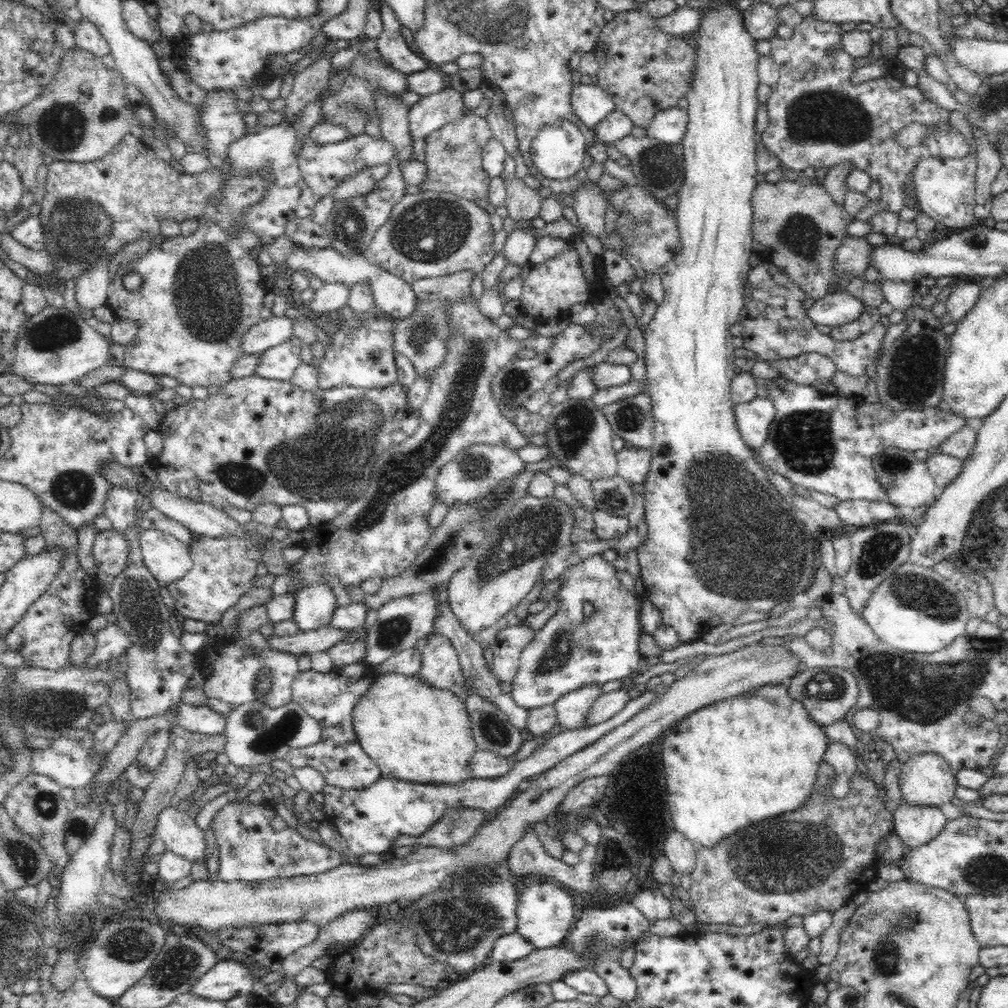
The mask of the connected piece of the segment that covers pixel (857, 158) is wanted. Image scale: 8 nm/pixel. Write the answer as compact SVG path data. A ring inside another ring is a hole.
M808 17L794 28L794 36L788 40L782 40L777 35L768 38L771 43L771 57L779 67L779 82L770 88L770 95L764 98L767 104L769 123L761 140L770 152L778 156L781 164L787 166L790 175L804 174L819 168L829 169L842 163L848 163L848 167L864 171L870 175L870 182L880 184L881 201L878 206L881 210L899 213L908 200L915 200L915 190L911 177L913 168L920 159L934 158L960 158L968 152L968 142L962 132L957 129L936 131L927 136L918 146L900 147L894 139L894 134L910 124L921 122L922 124L944 124L949 120L949 110L941 108L930 101L920 88L903 86L894 90L887 82L886 73L882 76L870 79L866 82L853 84L851 78L859 69L855 59L852 58L846 64L840 64L844 58L848 58L847 52L840 48L842 45L843 30L838 24L821 24ZM830 74L838 76L838 80L830 80Z

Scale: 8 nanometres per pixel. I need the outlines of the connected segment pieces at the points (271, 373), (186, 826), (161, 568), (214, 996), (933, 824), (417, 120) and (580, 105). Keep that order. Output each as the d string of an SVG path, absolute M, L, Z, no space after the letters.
M293 336L286 342L264 351L257 364L256 375L290 381L294 371L302 363L300 358L302 345L301 340Z
M168 804L164 806L164 810L158 810L154 828L157 838L164 842L166 850L179 854L190 862L204 858L204 833L187 812L178 811Z
M148 529L139 541L143 564L160 585L182 580L192 570L189 548L174 535Z
M222 960L215 963L194 984L189 994L203 1000L226 1001L236 996L252 994L255 977L242 962Z
M900 803L893 812L894 828L891 834L895 834L905 845L906 851L918 848L928 841L936 838L943 831L948 821L941 807L916 807Z
M446 88L424 96L412 105L407 116L408 133L412 142L428 136L432 130L438 130L440 126L465 112L462 98L462 93Z
M578 83L572 90L572 110L576 118L594 131L608 114L616 110L616 105L612 96L599 85Z

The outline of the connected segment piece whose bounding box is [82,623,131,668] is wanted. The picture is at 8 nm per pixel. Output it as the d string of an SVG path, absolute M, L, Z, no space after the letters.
M108 623L108 626L96 630L96 650L84 662L83 666L94 668L104 660L116 658L125 653L131 645L131 636L116 623Z

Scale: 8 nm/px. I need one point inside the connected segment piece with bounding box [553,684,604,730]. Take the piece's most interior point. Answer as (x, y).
(573, 708)

